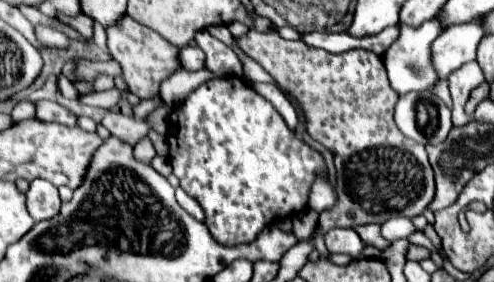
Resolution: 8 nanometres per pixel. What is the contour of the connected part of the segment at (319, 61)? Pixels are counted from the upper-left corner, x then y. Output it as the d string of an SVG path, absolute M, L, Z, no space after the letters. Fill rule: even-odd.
M249 31L237 43L275 79L277 87L283 93L287 93L291 99L297 101L305 117L303 127L307 129L307 133L315 141L323 143L335 155L337 205L333 205L331 209L325 209L319 215L317 233L321 237L325 237L325 233L335 227L357 229L359 225L365 225L365 223L385 223L391 217L401 217L401 215L417 217L429 207L429 203L435 197L435 173L427 159L425 147L417 141L407 139L399 131L393 119L399 95L389 87L381 55L367 49L329 53L323 49L309 47L303 41L287 41L275 31L269 31L269 33ZM391 149L393 149L393 183L391 183Z

